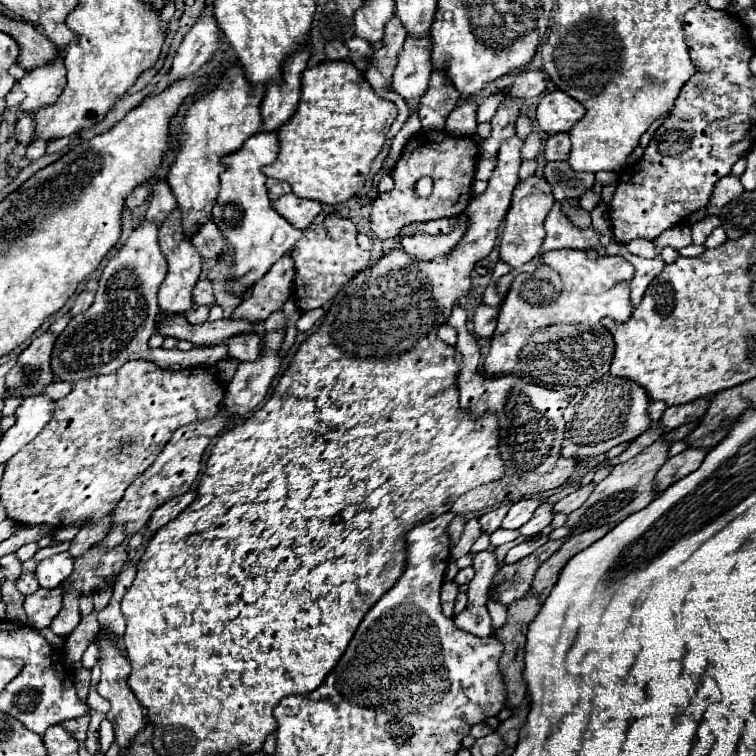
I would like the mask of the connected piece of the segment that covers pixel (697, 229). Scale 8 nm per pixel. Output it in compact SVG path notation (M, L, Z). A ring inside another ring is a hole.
M705 217L705 219L697 221L697 223L693 223L693 225L691 225L693 243L695 243L695 245L703 245L705 239L709 237L709 233L711 233L715 227L719 227L719 219L717 219L717 217Z

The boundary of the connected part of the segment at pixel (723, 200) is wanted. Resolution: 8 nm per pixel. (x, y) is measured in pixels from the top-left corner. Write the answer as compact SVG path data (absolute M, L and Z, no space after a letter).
M727 175L723 177L715 189L713 189L713 195L711 195L711 201L707 205L707 213L705 215L719 215L721 209L733 201L737 195L743 193L743 187L739 183L739 177L733 177L733 175Z

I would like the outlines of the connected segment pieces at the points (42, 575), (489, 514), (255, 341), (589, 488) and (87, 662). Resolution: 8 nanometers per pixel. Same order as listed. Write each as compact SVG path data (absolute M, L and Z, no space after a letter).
M65 551L65 553L51 555L49 559L43 559L37 565L35 575L41 587L55 589L61 585L61 581L65 581L71 575L71 571L73 571L73 557Z
M509 501L509 503L497 505L497 507L489 509L489 511L485 511L485 513L479 517L479 525L481 525L481 529L487 531L487 533L493 533L495 529L499 529L499 527L501 527L501 521L503 521L503 517L507 515L507 511L509 511L511 505L513 505L513 503Z
M257 333L247 335L247 339L233 339L233 343L227 343L229 355L233 355L237 361L255 361L261 357L261 337Z
M591 481L589 485L581 485L581 487L577 487L577 491L575 493L569 493L569 495L565 495L563 499L559 499L557 503L555 503L555 511L561 511L561 513L565 513L565 515L569 515L571 511L575 511L577 507L581 507L585 501L587 501L587 497L593 493L593 489L595 489L595 481Z
M91 641L86 651L84 652L81 662L82 666L87 669L92 669L97 663L99 657L99 648L94 641Z

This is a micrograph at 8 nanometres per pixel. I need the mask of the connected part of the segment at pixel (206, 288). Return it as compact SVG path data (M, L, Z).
M207 279L199 281L197 287L195 287L195 291L193 291L193 301L195 301L197 305L207 305L207 307L211 307L211 305L215 303L215 299L213 299L213 283L207 281Z

